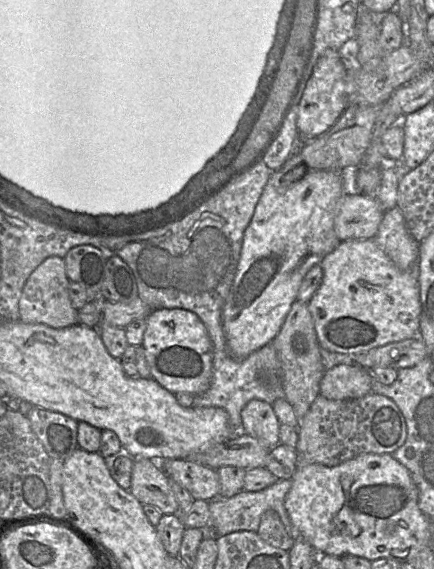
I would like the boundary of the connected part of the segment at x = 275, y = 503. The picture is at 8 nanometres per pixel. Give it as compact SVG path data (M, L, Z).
M279 479L276 483L273 485L261 490L261 491L246 491L242 489L239 493L236 495L230 497L230 498L223 498L223 497L216 497L209 502L209 510L211 513L210 516L210 523L207 527L206 534L207 536L223 536L227 535L229 533L233 533L236 531L253 531L257 532L261 523L261 517L263 513L265 513L267 510L274 510L278 513L283 525L285 526L286 530L290 534L294 534L296 538L296 533L293 530L293 526L291 523L291 520L289 518L288 512L285 508L285 498L290 490L290 487L292 485L291 480L285 480L285 479Z

